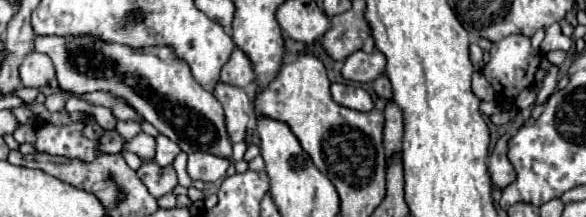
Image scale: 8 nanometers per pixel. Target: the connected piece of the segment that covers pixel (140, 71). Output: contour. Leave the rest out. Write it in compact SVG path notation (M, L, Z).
M36 37L34 49L52 59L62 89L72 93L106 91L122 97L144 117L144 121L152 123L162 135L178 143L184 153L202 151L232 159L232 143L226 133L222 105L192 79L188 65L180 63L170 47L136 51L116 43L100 43L100 39L92 37Z

